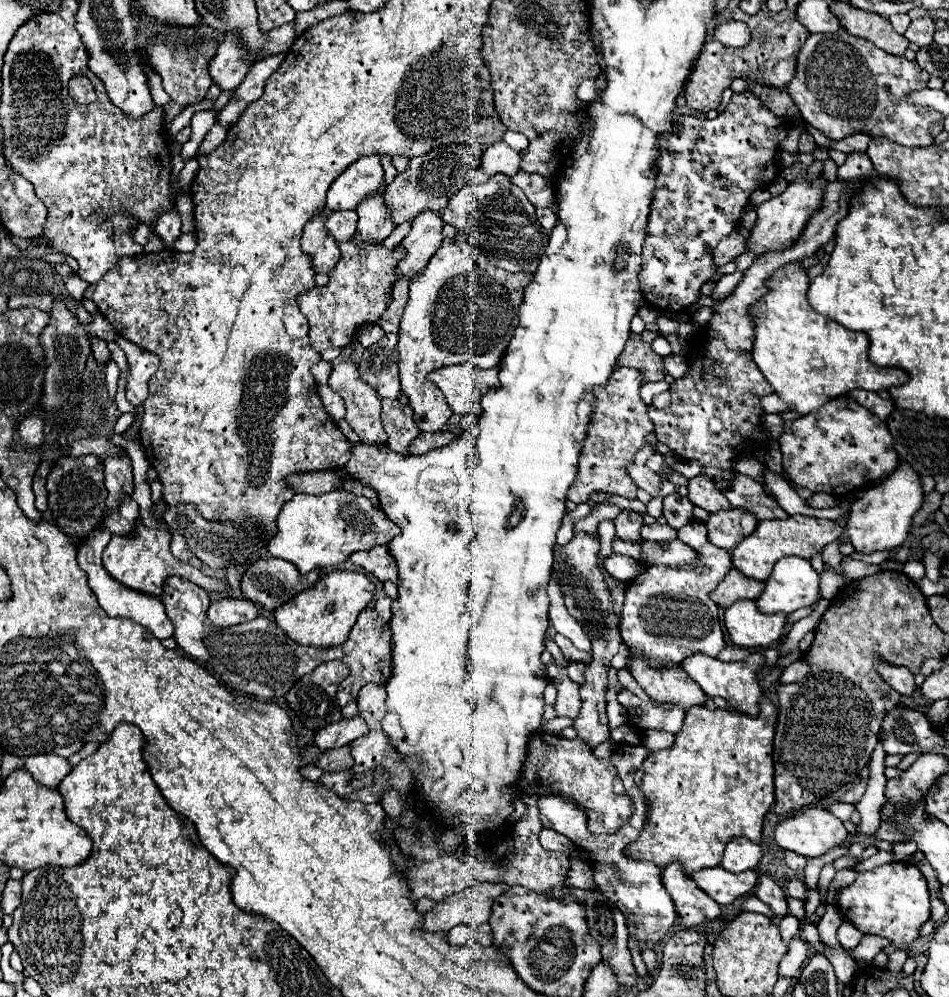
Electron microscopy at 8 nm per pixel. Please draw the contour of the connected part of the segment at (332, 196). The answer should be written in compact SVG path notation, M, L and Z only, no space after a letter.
M367 156L355 160L327 190L327 210L355 210L371 192L383 186L383 168L379 158Z

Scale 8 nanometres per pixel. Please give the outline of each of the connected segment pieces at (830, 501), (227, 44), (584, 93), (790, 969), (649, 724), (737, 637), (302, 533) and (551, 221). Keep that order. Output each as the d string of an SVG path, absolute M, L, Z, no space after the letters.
M817 492L817 494L813 494L809 500L809 506L813 506L813 508L833 508L837 502L835 502L835 498L831 496L831 494L827 494L827 492Z
M225 34L217 48L217 56L209 64L213 82L217 82L223 90L235 90L243 82L247 70L249 66L243 62L243 46L239 46L239 34Z
M595 78L591 80L583 80L583 84L577 88L579 92L579 100L581 102L593 102L595 100L595 94L599 94L599 90L595 90Z
M795 936L795 940L789 946L789 952L781 960L779 976L781 978L793 978L797 974L797 970L801 968L805 956L807 956L807 944L801 940L801 936Z
M621 688L621 692L617 694L617 700L627 710L629 724L635 726L639 732L655 728L655 730L665 730L665 732L677 734L681 730L685 712L683 712L683 708L679 708L675 704L657 704L657 702L647 704L625 688Z
M739 600L733 606L729 606L725 610L725 626L729 630L731 642L735 646L747 648L747 650L765 650L773 644L779 642L779 638L783 638L785 634L785 626L787 626L787 614L763 614L757 610L755 600Z
M333 490L319 496L295 494L291 502L283 504L277 516L277 534L269 544L269 554L293 562L301 574L307 574L317 566L329 568L343 564L357 550L389 544L397 534L399 528L381 510L375 510L365 496L347 490Z
M537 208L537 220L541 222L541 226L551 232L553 226L555 226L555 220L557 220L557 214L551 210L551 208Z

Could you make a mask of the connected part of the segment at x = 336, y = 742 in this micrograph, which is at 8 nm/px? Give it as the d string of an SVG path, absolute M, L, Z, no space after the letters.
M359 716L341 718L339 722L319 730L315 736L315 744L321 750L329 750L329 748L351 744L361 734L367 734L367 722L363 722L363 718L359 718Z

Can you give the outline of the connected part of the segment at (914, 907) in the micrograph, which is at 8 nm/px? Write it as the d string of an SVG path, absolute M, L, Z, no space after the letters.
M891 862L861 872L855 882L839 892L839 910L865 934L887 938L897 948L919 938L919 928L929 920L929 890L921 870L911 862Z

